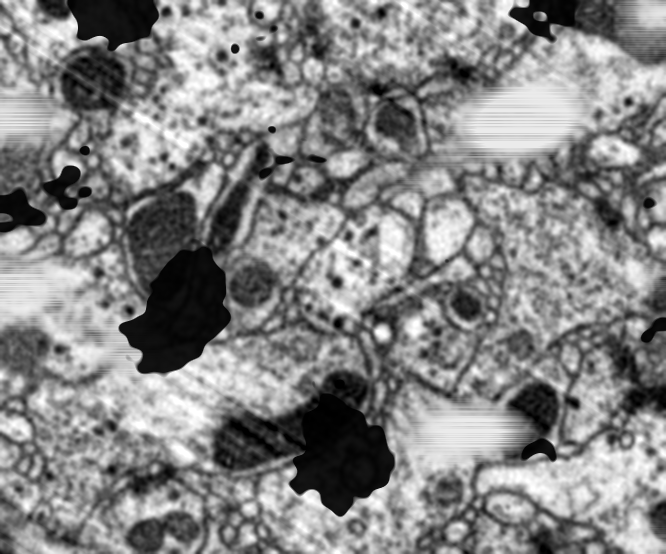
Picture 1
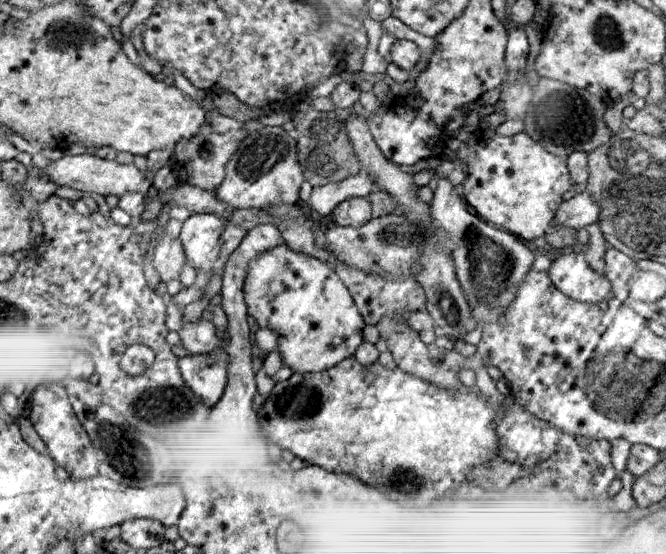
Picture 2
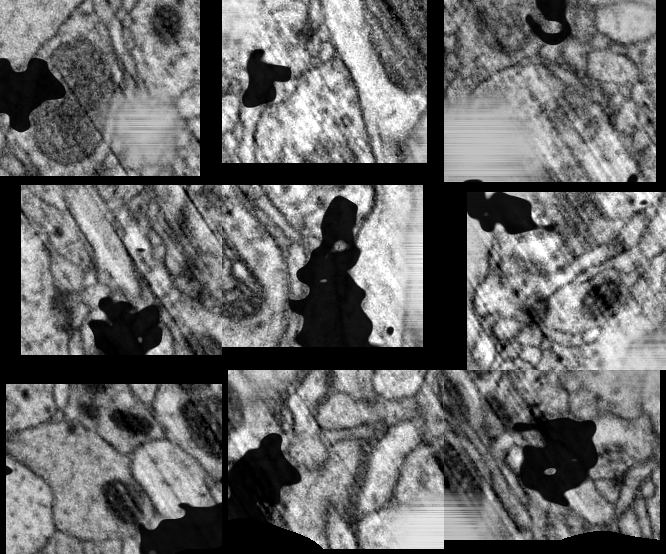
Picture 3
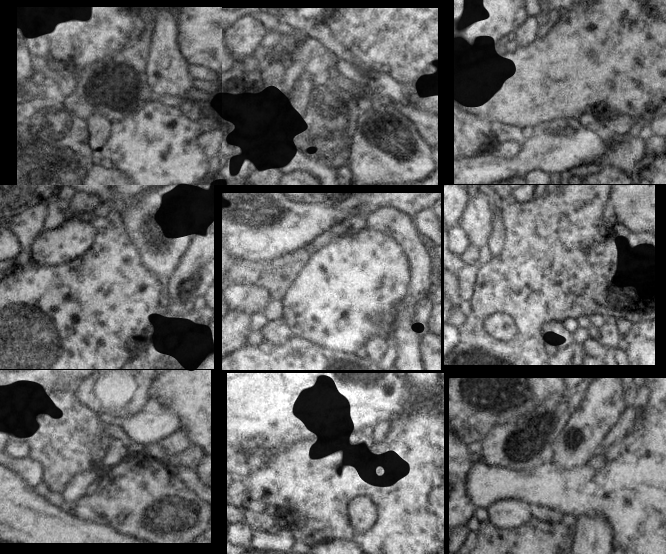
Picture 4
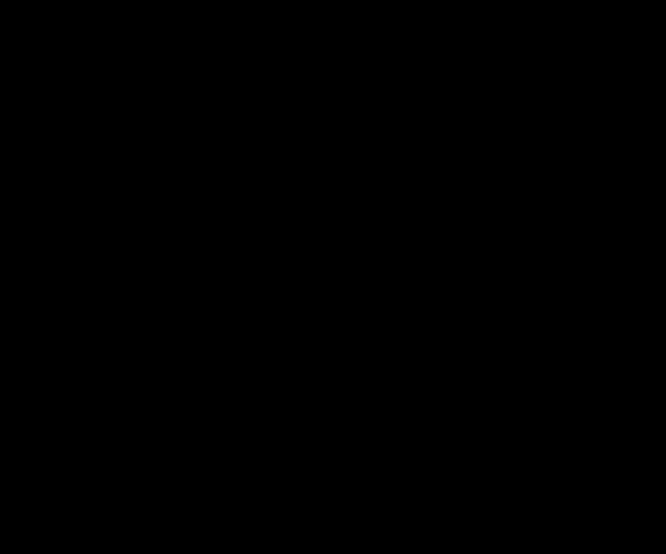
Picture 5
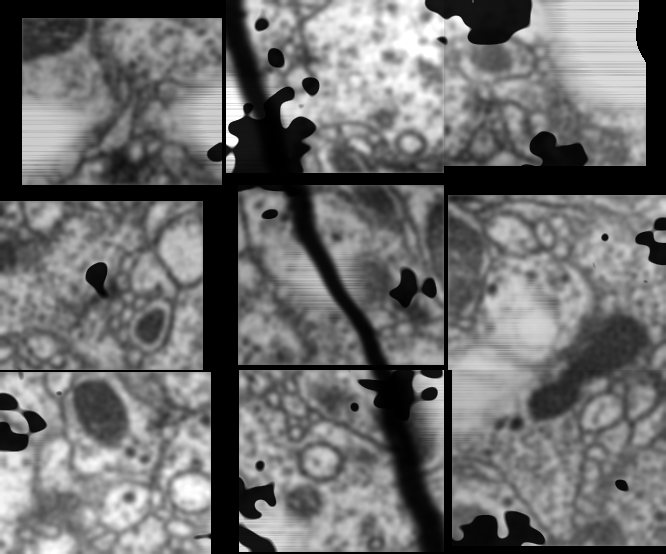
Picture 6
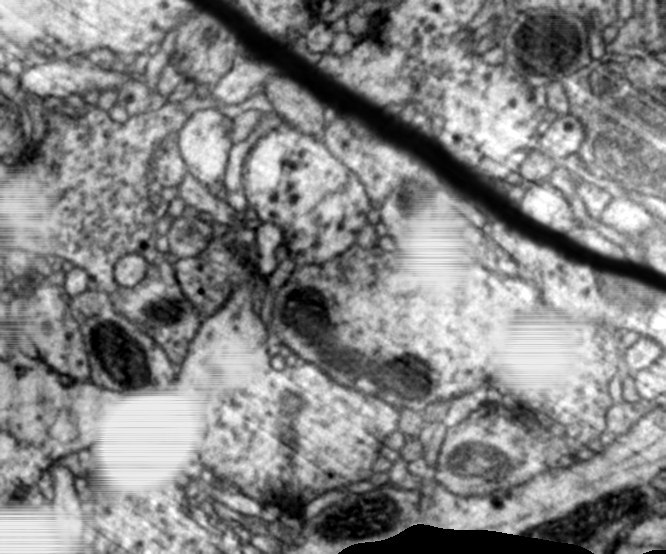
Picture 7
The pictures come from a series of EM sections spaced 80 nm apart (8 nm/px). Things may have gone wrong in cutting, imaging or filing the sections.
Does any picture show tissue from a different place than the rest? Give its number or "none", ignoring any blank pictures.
3

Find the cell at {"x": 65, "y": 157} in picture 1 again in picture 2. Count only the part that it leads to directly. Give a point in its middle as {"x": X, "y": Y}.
{"x": 581, "y": 212}

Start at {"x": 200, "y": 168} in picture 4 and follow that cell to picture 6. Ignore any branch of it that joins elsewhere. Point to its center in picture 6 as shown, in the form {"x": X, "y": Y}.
{"x": 375, "y": 53}

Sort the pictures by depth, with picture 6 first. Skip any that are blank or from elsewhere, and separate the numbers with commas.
6, 1, 7, 2, 4

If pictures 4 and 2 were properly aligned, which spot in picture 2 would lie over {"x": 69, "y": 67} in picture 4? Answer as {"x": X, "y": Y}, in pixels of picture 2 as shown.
{"x": 608, "y": 100}

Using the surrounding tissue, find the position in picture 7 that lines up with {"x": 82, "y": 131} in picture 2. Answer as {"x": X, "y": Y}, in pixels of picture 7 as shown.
{"x": 78, "y": 35}

